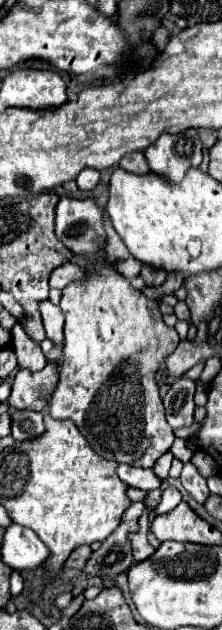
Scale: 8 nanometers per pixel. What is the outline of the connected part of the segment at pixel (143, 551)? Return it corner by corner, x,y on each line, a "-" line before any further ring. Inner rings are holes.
145,509
145,513
143,513
143,517
141,517
141,521
139,521
139,525
141,525
141,531
135,535
135,537
131,537
131,543
133,543
133,559
135,559
135,563
141,563
141,561
145,561
145,559
149,559
157,549
153,547
153,545
149,545
149,541
147,541
147,525
149,525
149,521
147,521
147,509

